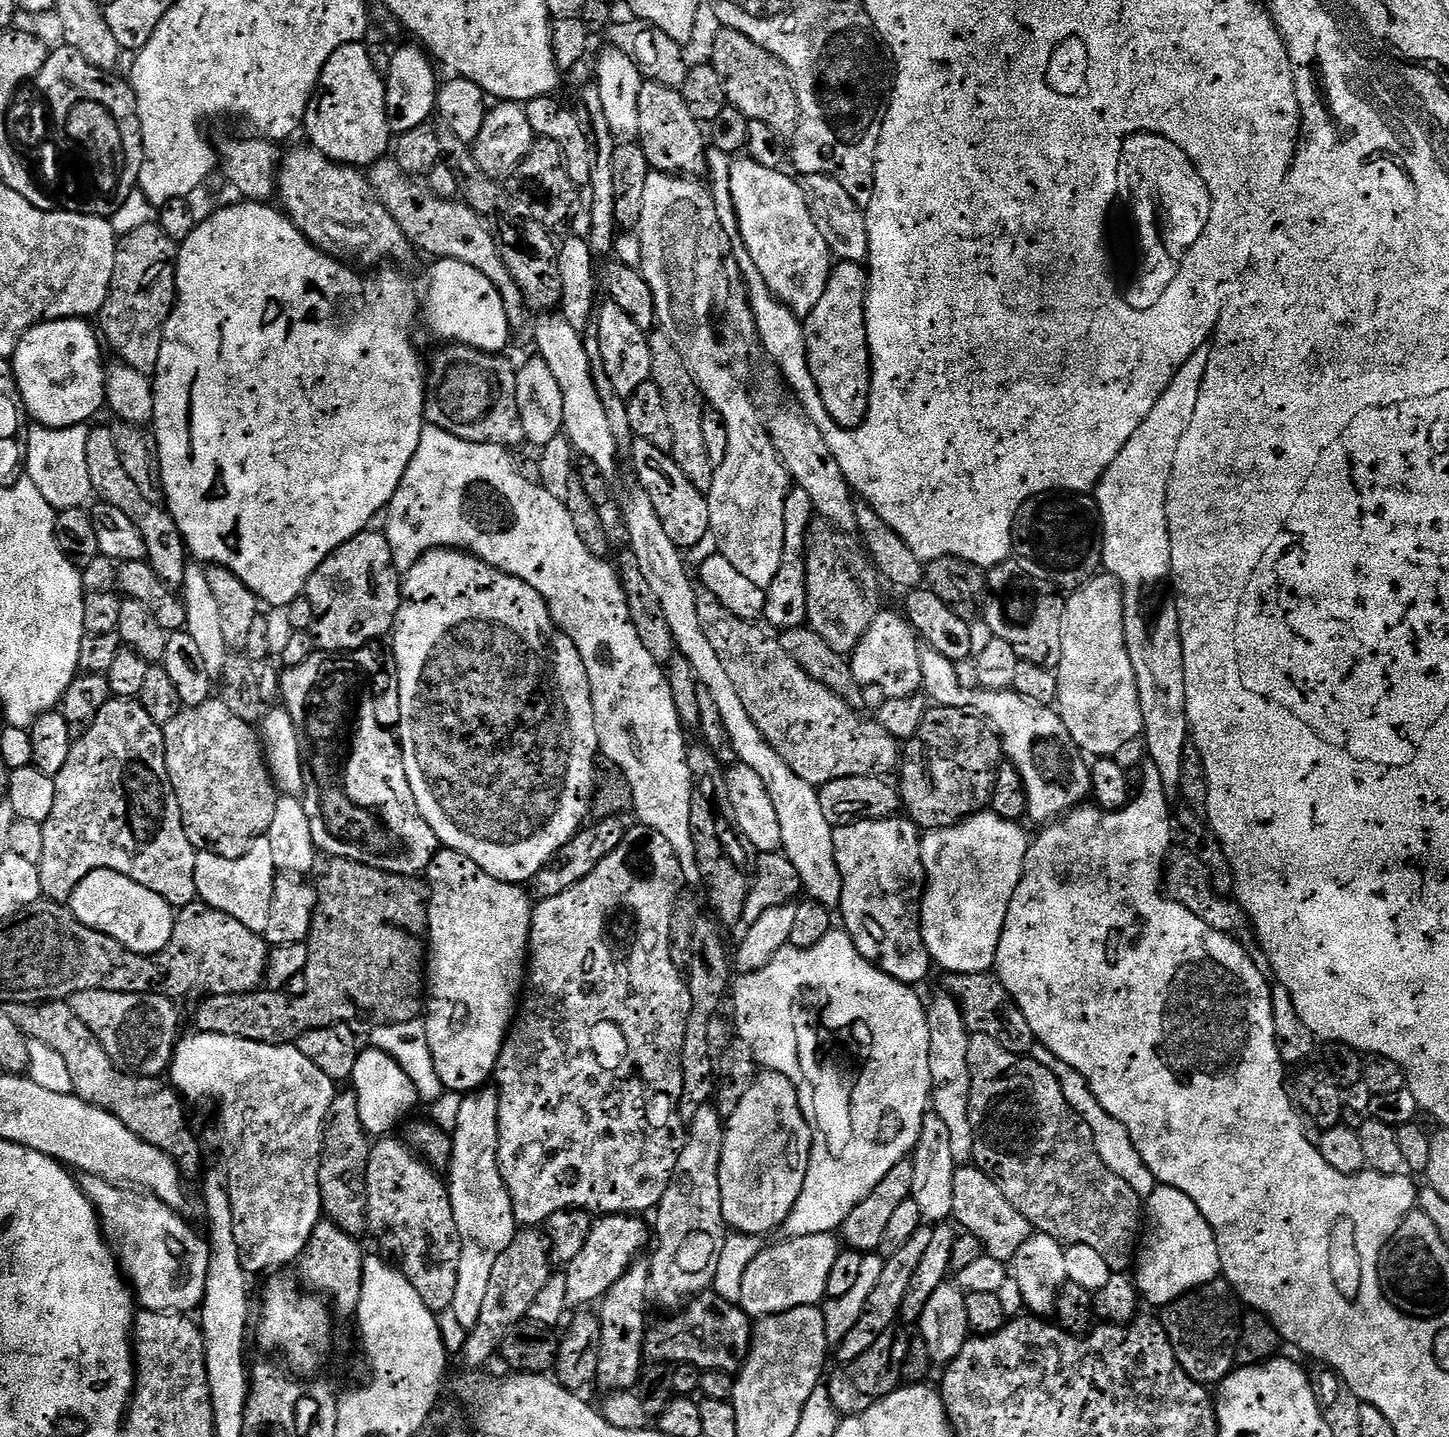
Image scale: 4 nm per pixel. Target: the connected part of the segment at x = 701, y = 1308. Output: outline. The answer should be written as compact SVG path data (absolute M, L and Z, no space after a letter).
M709 1290L687 1301L683 1308L669 1316L672 1317L661 1324L653 1323L646 1333L644 1354L653 1365L693 1364L701 1370L717 1368L736 1374L747 1362L754 1324L739 1303Z

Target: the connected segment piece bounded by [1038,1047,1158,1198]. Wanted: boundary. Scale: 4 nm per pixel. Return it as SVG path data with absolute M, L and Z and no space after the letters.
M1041 1047L1039 1052L1038 1059L1040 1063L1045 1064L1060 1079L1060 1085L1068 1101L1072 1103L1072 1109L1090 1126L1090 1130L1096 1139L1098 1154L1102 1158L1102 1162L1106 1162L1106 1166L1110 1166L1110 1170L1114 1170L1114 1174L1118 1174L1118 1178L1123 1178L1126 1182L1130 1182L1130 1186L1141 1198L1147 1198L1150 1194L1154 1194L1154 1190L1158 1186L1157 1178L1146 1166L1142 1154L1138 1154L1138 1150L1128 1133L1128 1128L1122 1126L1122 1122L1118 1122L1106 1112L1102 1105L1100 1105L1095 1093L1092 1092L1088 1081L1085 1080L1082 1074L1078 1074L1078 1070L1074 1070L1066 1062L1059 1060L1046 1047Z

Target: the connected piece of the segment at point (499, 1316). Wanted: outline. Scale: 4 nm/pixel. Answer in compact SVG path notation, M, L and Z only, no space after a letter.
M534 1226L519 1229L511 1240L510 1246L494 1262L489 1289L486 1292L478 1322L467 1333L468 1338L462 1348L462 1358L467 1369L481 1369L493 1355L497 1355L511 1329L527 1317L531 1303L538 1298L539 1291L546 1286L551 1273L551 1248L547 1235Z

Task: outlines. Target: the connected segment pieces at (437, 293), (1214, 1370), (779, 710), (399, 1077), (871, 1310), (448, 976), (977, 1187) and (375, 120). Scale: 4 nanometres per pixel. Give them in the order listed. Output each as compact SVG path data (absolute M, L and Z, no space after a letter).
M436 260L428 272L428 289L424 292L424 320L428 328L436 336L441 336L444 342L459 342L468 344L471 348L481 348L484 352L503 353L508 344L508 319L502 298L494 288L494 282L486 278L474 266L466 266L466 262L457 260Z
M1223 1278L1212 1280L1167 1305L1163 1312L1162 1323L1182 1370L1199 1384L1221 1384L1237 1367L1236 1351L1240 1349L1240 1328L1246 1315L1231 1284Z
M701 591L698 596L698 618L704 627L706 638L710 638L710 646L718 654L726 674L734 681L734 687L742 697L742 704L754 718L758 730L774 746L774 750L787 762L806 783L819 786L826 782L834 782L838 778L851 776L887 777L887 772L895 773L902 760L902 744L877 723L875 719L860 716L857 709L851 708L838 694L834 694L826 686L819 684L786 650L782 650L779 639L775 635L767 636L760 624L751 620L736 617L720 602L714 594Z
M368 1046L361 1051L350 1088L358 1098L358 1118L362 1118L362 1126L372 1138L387 1137L391 1133L388 1131L398 1127L400 1119L410 1115L412 1107L418 1104L416 1087L410 1082L406 1070L380 1048Z
M922 1226L916 1231L914 1238L910 1238L910 1242L906 1242L906 1246L898 1250L898 1254L885 1259L882 1278L878 1278L878 1286L874 1286L874 1294L870 1294L870 1302L866 1302L866 1310L862 1310L862 1318L858 1318L854 1330L850 1330L850 1334L846 1334L844 1341L835 1349L834 1356L835 1359L837 1356L840 1364L849 1364L854 1362L854 1358L862 1358L862 1354L866 1354L870 1346L874 1346L874 1342L878 1342L878 1338L882 1338L882 1334L886 1334L886 1330L901 1319L903 1296L907 1292L914 1270L929 1249L932 1231L931 1227Z
M444 848L437 851L432 865L426 873L426 883L430 889L428 897L428 935L426 937L426 1015L423 1017L426 1026L426 1042L430 1042L430 1054L434 1058L434 1070L438 1070L438 1078L442 1078L442 1086L449 1093L467 1094L485 1087L484 1084L493 1079L496 1064L500 1061L500 1052L504 1048L506 1030L511 1029L513 1019L518 1011L518 1001L526 984L526 965L530 960L528 939L532 933L532 914L534 900L527 887L519 884L507 884L482 870L471 860L454 850Z
M960 1166L956 1169L952 1216L961 1229L964 1227L974 1239L980 1240L981 1246L984 1247L981 1249L987 1255L1005 1262L1011 1261L1034 1234L1030 1221L1021 1212L1014 1210L1014 1206L1006 1202L1002 1190L998 1190L993 1180L975 1166Z
M363 43L347 44L334 50L322 70L320 81L316 83L304 116L302 128L312 139L309 140L311 147L331 160L349 166L371 166L377 160L385 159L390 152L385 83L385 77L374 70Z

